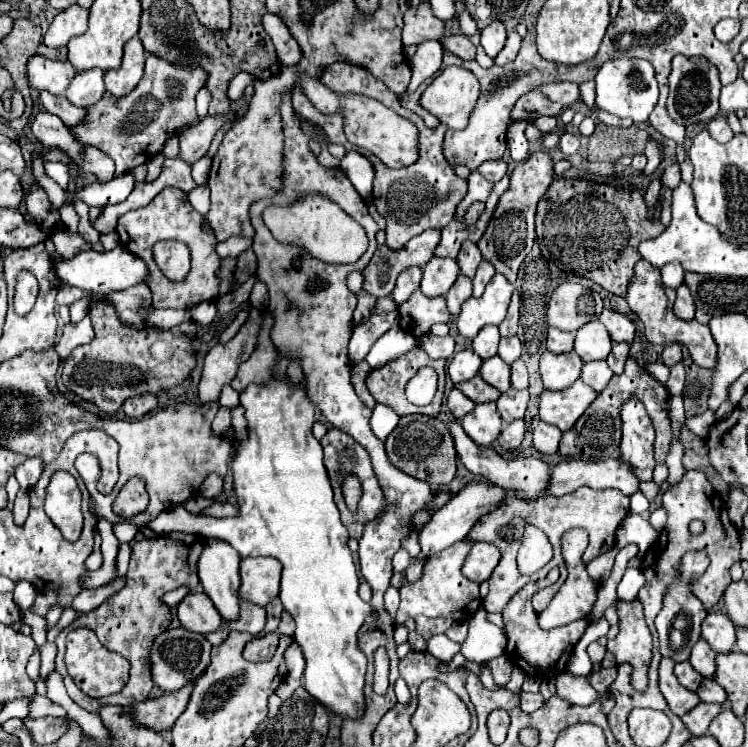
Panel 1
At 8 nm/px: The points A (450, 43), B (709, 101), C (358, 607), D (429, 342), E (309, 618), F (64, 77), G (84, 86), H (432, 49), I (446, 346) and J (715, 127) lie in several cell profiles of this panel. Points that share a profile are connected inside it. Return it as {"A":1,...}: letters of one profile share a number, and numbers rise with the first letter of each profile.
{"A":1,"B":2,"C":3,"D":4,"E":3,"F":5,"G":6,"H":7,"I":4,"J":8}

